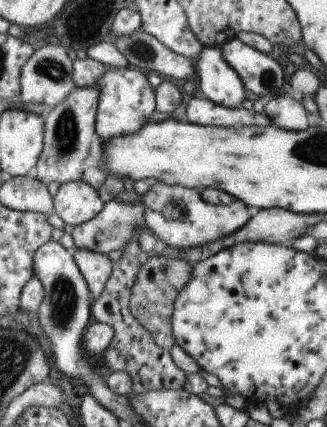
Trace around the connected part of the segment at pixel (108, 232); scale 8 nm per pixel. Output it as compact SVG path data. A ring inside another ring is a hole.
M141 200L138 202L116 202L110 201L108 203L104 203L104 209L94 216L88 222L84 222L84 224L80 224L79 226L74 226L72 234L70 234L74 240L74 249L78 250L88 250L88 252L98 252L98 254L110 254L115 250L122 249L130 240L132 240L132 236L134 236L134 230L136 230L136 226L140 224L140 222L144 221L144 204Z

